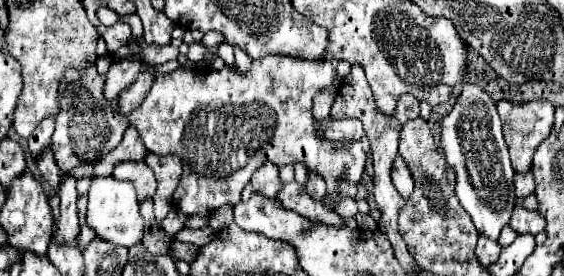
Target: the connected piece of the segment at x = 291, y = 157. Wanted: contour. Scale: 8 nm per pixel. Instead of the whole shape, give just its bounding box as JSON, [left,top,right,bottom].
[129,56,367,218]

